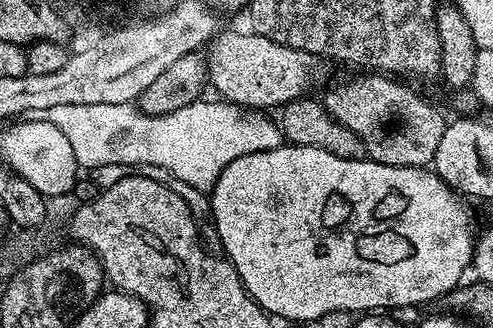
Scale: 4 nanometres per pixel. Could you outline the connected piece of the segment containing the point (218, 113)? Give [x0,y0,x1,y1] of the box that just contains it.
[41,98,283,193]

